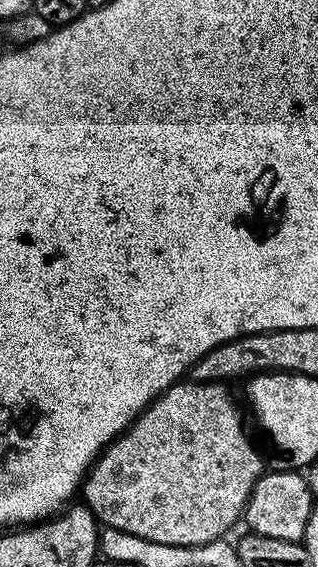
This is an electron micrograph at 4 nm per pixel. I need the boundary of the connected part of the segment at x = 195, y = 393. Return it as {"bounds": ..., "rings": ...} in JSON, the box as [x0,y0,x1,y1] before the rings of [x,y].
{"bounds":[82,380,266,546],"rings":[[[181,380],[176,385],[165,390],[160,397],[154,399],[139,416],[137,416],[131,426],[119,434],[105,450],[100,451],[99,458],[96,459],[91,470],[88,471],[82,483],[82,502],[92,511],[97,523],[104,528],[118,528],[118,532],[130,532],[134,536],[142,536],[142,540],[154,540],[154,544],[174,544],[175,546],[197,546],[213,542],[227,535],[227,530],[235,522],[241,521],[244,509],[248,503],[250,492],[254,484],[265,473],[266,466],[260,459],[260,454],[256,451],[254,443],[248,439],[248,434],[244,431],[244,418],[240,415],[240,410],[236,407],[236,402],[232,399],[232,394],[228,391],[227,385],[219,382],[193,382],[191,380]]]}

